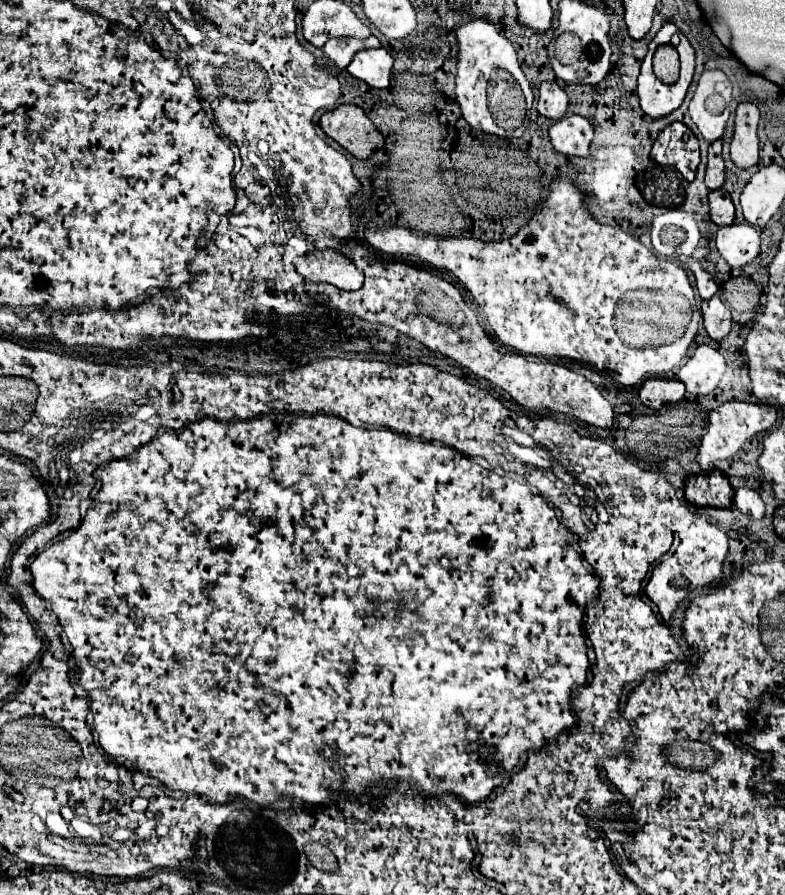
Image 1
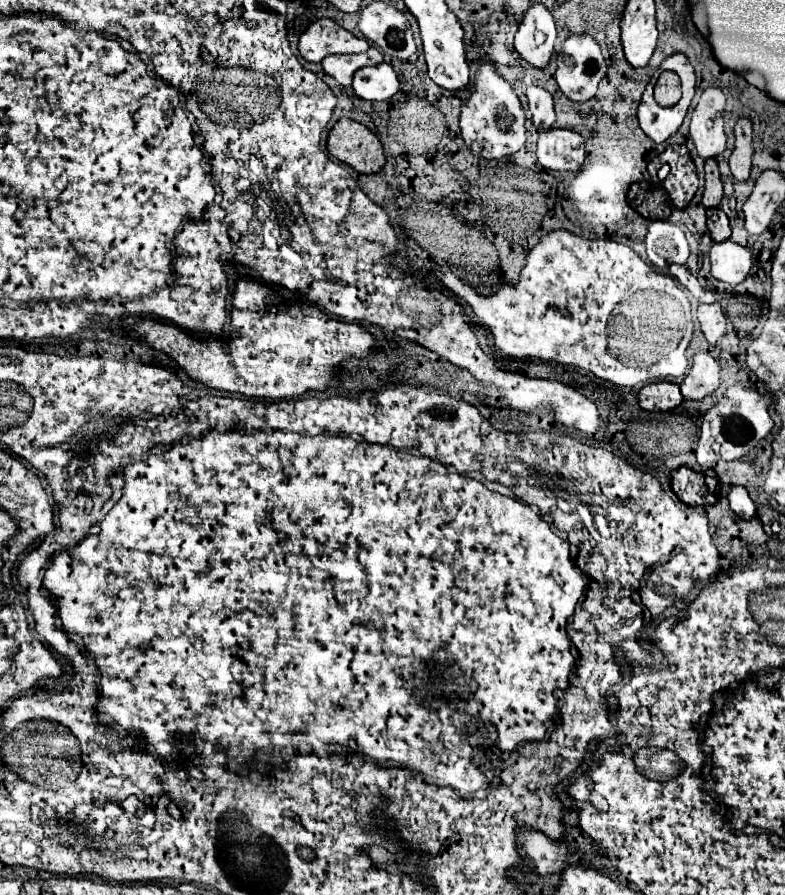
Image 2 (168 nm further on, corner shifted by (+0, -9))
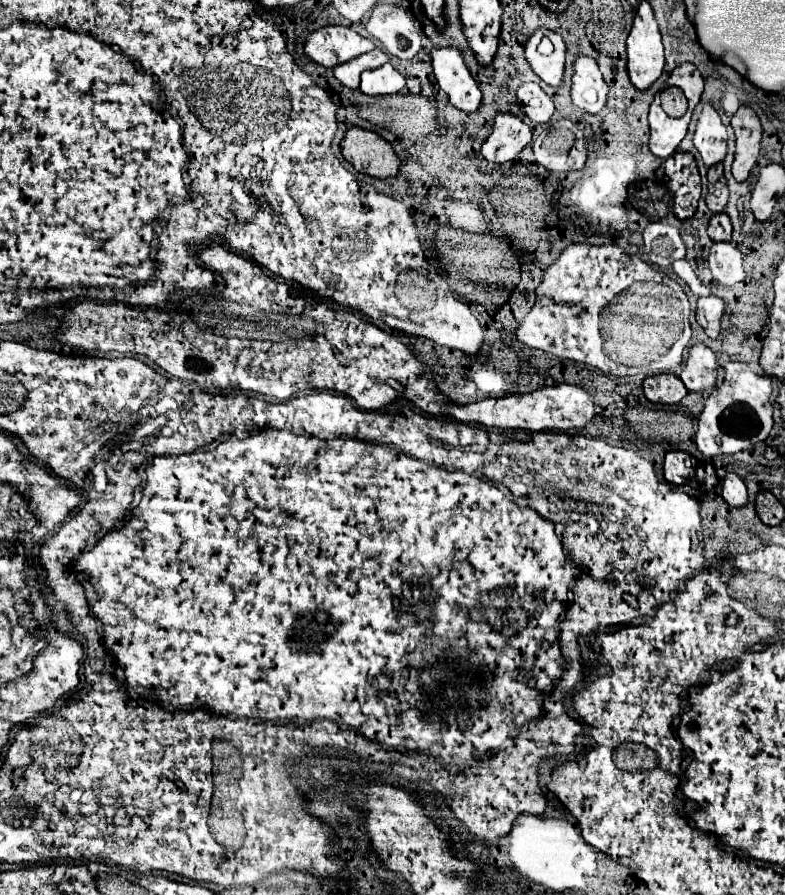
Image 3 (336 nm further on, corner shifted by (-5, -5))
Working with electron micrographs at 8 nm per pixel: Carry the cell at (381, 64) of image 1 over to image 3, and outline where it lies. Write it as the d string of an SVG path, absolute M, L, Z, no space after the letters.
M388 62L376 70L366 70L362 74L360 90L368 96L386 96L386 94L398 94L406 86L404 76Z

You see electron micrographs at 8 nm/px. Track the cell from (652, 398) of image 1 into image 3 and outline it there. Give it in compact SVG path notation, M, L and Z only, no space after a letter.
M658 374L644 380L644 396L656 404L678 404L688 394L682 380L674 374Z

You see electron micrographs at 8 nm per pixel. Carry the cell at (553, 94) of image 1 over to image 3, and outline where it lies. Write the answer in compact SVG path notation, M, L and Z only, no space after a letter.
M522 84L516 90L516 102L520 104L522 112L526 118L530 118L534 124L546 124L550 120L550 116L554 114L554 104L552 100L546 96L546 92L534 84Z

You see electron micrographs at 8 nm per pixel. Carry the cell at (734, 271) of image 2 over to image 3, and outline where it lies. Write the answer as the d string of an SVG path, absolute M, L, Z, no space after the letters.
M730 242L712 244L708 254L708 266L712 276L724 286L734 286L746 278L742 266L742 254Z

